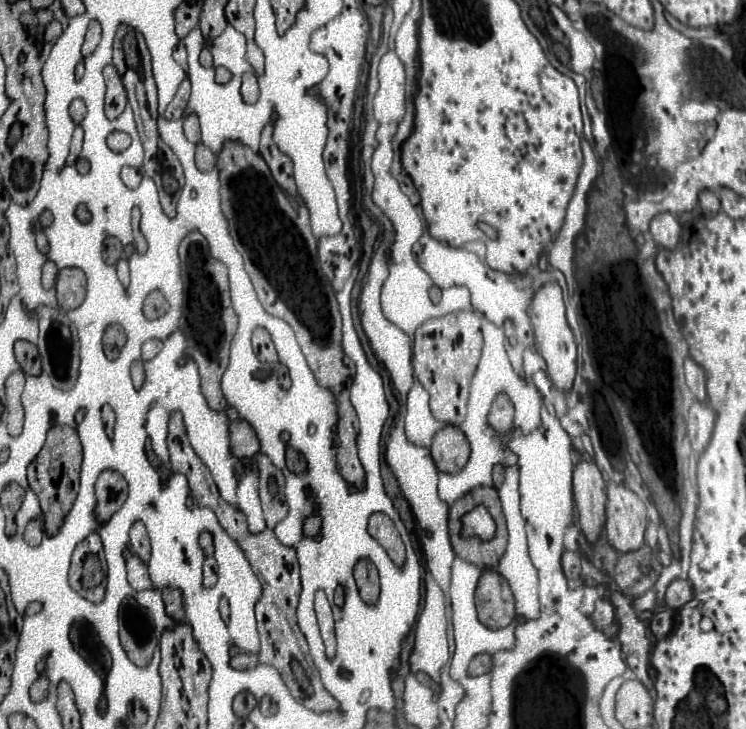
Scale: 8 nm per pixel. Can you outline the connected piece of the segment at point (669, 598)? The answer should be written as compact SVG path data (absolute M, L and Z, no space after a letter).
M676 579L676 581L670 583L670 587L668 587L668 591L666 591L666 605L668 605L670 609L680 609L680 607L686 605L692 597L694 597L694 591L692 591L690 581Z

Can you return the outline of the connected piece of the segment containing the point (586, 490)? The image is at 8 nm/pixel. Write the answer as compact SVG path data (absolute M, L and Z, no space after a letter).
M588 433L582 435L582 445L584 445L584 457L574 467L574 501L580 511L580 527L586 539L594 543L606 519L604 515L606 491L604 491L602 471L596 465L594 447Z

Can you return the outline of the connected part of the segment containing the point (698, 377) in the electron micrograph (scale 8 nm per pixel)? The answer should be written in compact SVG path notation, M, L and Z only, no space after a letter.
M686 359L684 371L686 371L686 383L688 383L690 391L694 393L696 399L704 401L704 399L708 397L708 393L706 393L706 375L704 375L704 369L702 369L696 361Z

